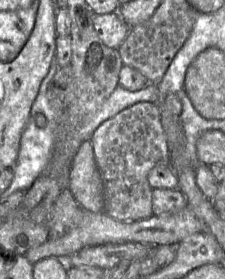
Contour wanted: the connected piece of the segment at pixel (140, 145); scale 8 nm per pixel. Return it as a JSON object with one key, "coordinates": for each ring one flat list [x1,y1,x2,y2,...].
{"coordinates":[[136,103,101,124,93,133,94,159,100,172,104,192,104,212,117,221,135,222,153,215,152,191,148,182,149,172,157,166,170,164,170,153,160,122,160,111,156,103]]}

